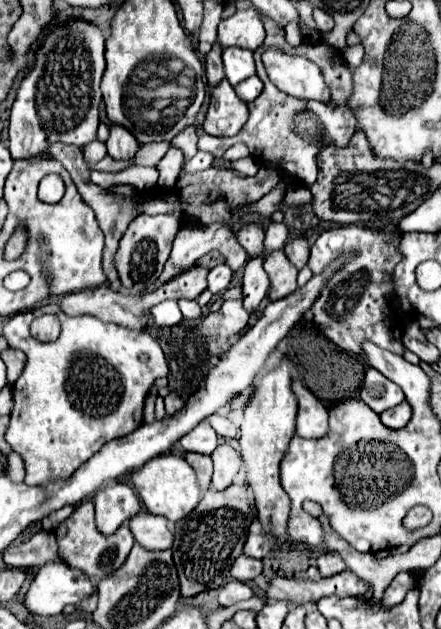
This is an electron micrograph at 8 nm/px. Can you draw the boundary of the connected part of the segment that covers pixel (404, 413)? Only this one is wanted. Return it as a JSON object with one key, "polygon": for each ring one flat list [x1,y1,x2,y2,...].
{"polygon":[[407,402,397,404,395,408,389,408,381,414,381,420,389,428,403,428,411,420,411,406]]}

